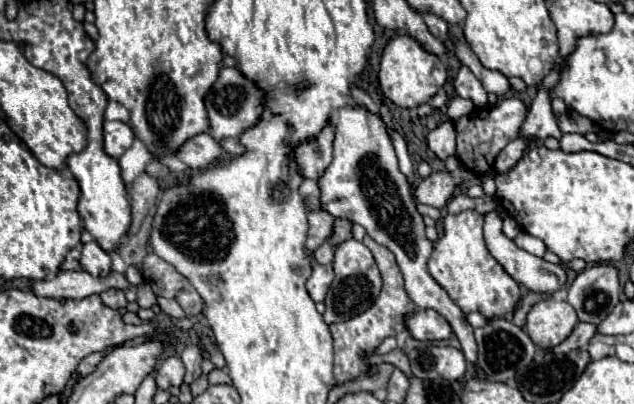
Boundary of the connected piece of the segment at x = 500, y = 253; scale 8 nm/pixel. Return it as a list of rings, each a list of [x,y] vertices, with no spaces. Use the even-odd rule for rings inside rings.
[[[488,212],[484,216],[484,240],[488,252],[502,264],[502,268],[528,290],[552,294],[562,286],[558,276],[546,272],[560,270],[560,266],[554,266],[550,262],[544,262],[542,258],[528,254],[526,250],[518,248],[510,238],[506,238],[498,212]]]

